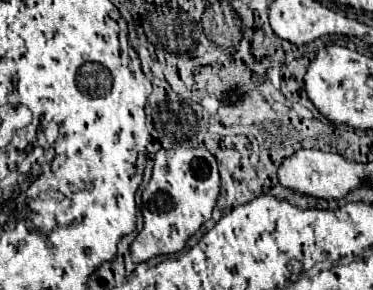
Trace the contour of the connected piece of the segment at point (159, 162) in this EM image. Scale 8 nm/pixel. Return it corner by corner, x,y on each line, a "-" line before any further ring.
161,148
153,160
153,176
143,190
141,204
145,224
131,244
133,262
147,262
159,254
181,252
187,238
211,218
211,210
219,196
217,160
207,148

